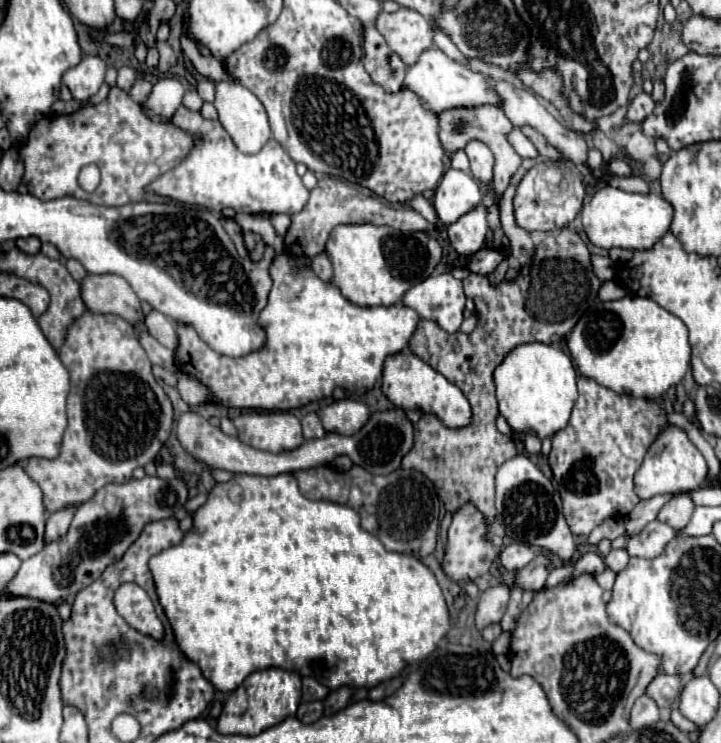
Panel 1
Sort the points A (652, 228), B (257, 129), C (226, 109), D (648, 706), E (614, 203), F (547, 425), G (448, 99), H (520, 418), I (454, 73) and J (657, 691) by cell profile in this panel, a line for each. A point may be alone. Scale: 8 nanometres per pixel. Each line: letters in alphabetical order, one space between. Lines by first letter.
A E
B C
D
F H
G I
J

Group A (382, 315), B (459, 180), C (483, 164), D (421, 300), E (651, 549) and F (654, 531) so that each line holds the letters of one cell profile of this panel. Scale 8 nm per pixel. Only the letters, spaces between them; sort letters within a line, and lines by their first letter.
A
B
C
D
E F

